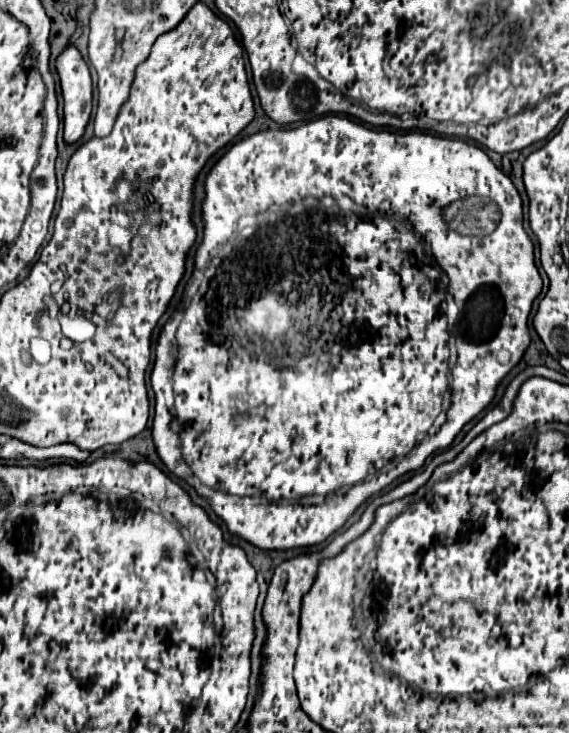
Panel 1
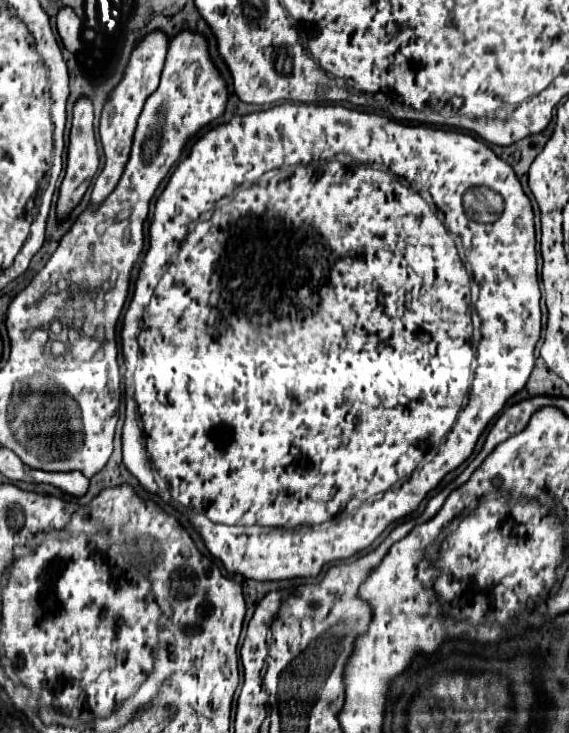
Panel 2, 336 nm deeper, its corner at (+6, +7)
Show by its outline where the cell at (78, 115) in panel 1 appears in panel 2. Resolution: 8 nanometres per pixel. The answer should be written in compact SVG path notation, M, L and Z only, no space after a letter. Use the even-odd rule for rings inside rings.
M82 95L76 99L74 109L72 109L72 129L70 129L70 143L68 143L68 161L66 161L66 177L60 187L60 199L58 199L58 217L64 219L74 205L82 199L86 193L92 177L98 171L98 149L96 149L96 139L94 139L94 127L92 127L92 101Z

